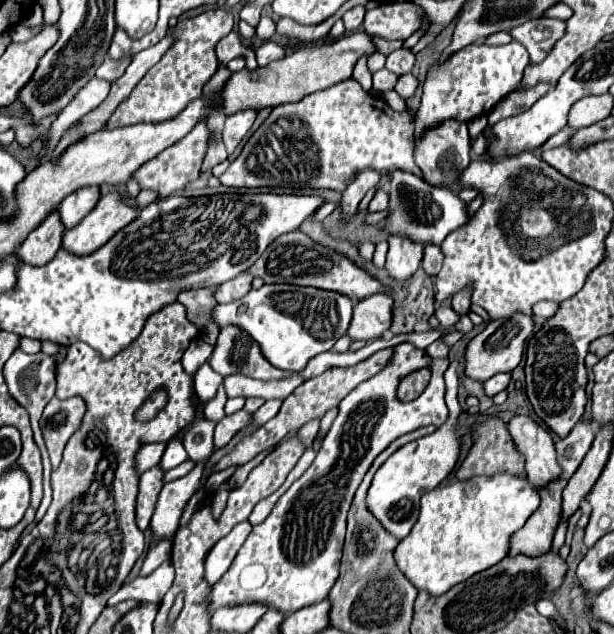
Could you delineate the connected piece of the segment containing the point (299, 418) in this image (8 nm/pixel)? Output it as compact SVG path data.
M385 348L385 350L379 350L377 354L373 354L371 358L367 358L367 360L363 360L363 362L351 366L351 368L329 368L327 372L323 372L323 374L311 378L311 380L305 380L299 388L295 388L295 392L291 392L291 396L285 398L285 402L283 402L279 414L277 414L273 420L269 420L267 424L263 424L263 426L261 426L259 430L255 430L253 434L247 434L245 438L241 438L241 440L235 444L235 448L233 448L229 454L225 454L225 456L213 466L211 472L221 472L221 470L225 470L225 468L229 468L229 466L241 466L241 464L249 462L251 458L255 458L259 452L267 450L269 446L275 446L275 444L279 444L281 440L285 440L289 434L293 434L295 430L299 430L305 422L315 420L315 418L323 418L325 412L327 412L329 408L333 408L333 406L337 406L355 386L359 386L361 382L365 382L365 380L369 380L371 376L375 376L375 374L389 362L391 352L393 352L391 348Z

